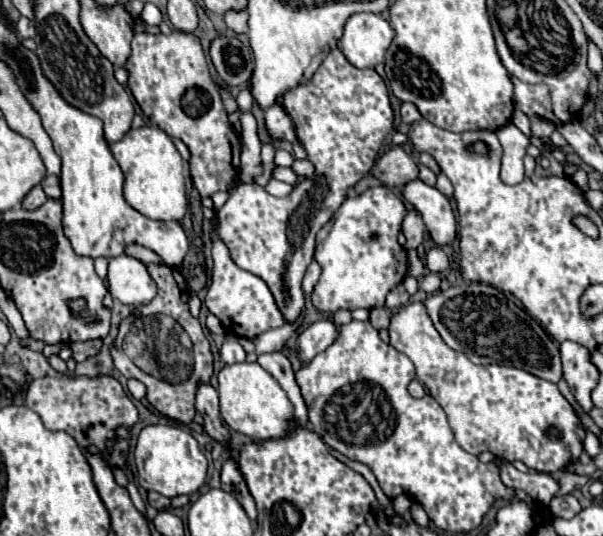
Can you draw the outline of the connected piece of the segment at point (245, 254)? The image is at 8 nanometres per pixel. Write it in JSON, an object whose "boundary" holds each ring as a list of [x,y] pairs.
{"boundary":[[[339,48],[329,50],[329,54],[321,62],[319,70],[315,72],[309,84],[285,94],[283,108],[295,124],[297,138],[307,152],[307,160],[315,166],[315,174],[311,178],[303,178],[301,182],[297,182],[291,194],[285,198],[269,196],[257,184],[239,184],[229,192],[229,200],[223,204],[223,208],[217,210],[217,214],[219,214],[219,238],[229,248],[231,260],[239,268],[265,280],[285,320],[293,322],[301,314],[301,308],[305,306],[301,280],[309,262],[313,260],[315,234],[331,218],[331,214],[343,204],[349,188],[355,186],[371,170],[383,146],[385,136],[393,130],[395,114],[383,78],[373,68],[359,70],[353,64],[349,64]]]}

